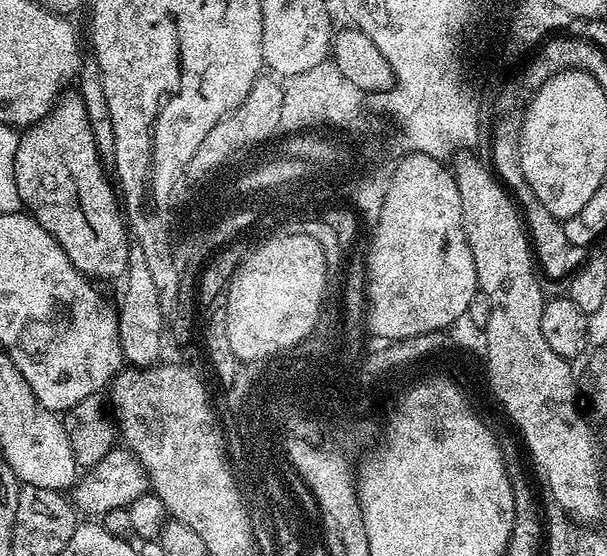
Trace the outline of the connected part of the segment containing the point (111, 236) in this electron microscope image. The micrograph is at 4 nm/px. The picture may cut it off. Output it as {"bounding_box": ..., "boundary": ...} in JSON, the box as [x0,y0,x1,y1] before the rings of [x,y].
{"bounding_box":[14,94,130,278],"boundary":[[[79,94],[68,95],[61,95],[56,105],[37,124],[30,124],[23,129],[18,142],[18,154],[14,158],[14,182],[18,186],[21,205],[59,242],[77,268],[93,277],[120,278],[128,271],[130,245],[129,225],[122,211],[122,200],[113,181],[108,181],[104,173],[106,164],[95,144],[83,98]]]}

